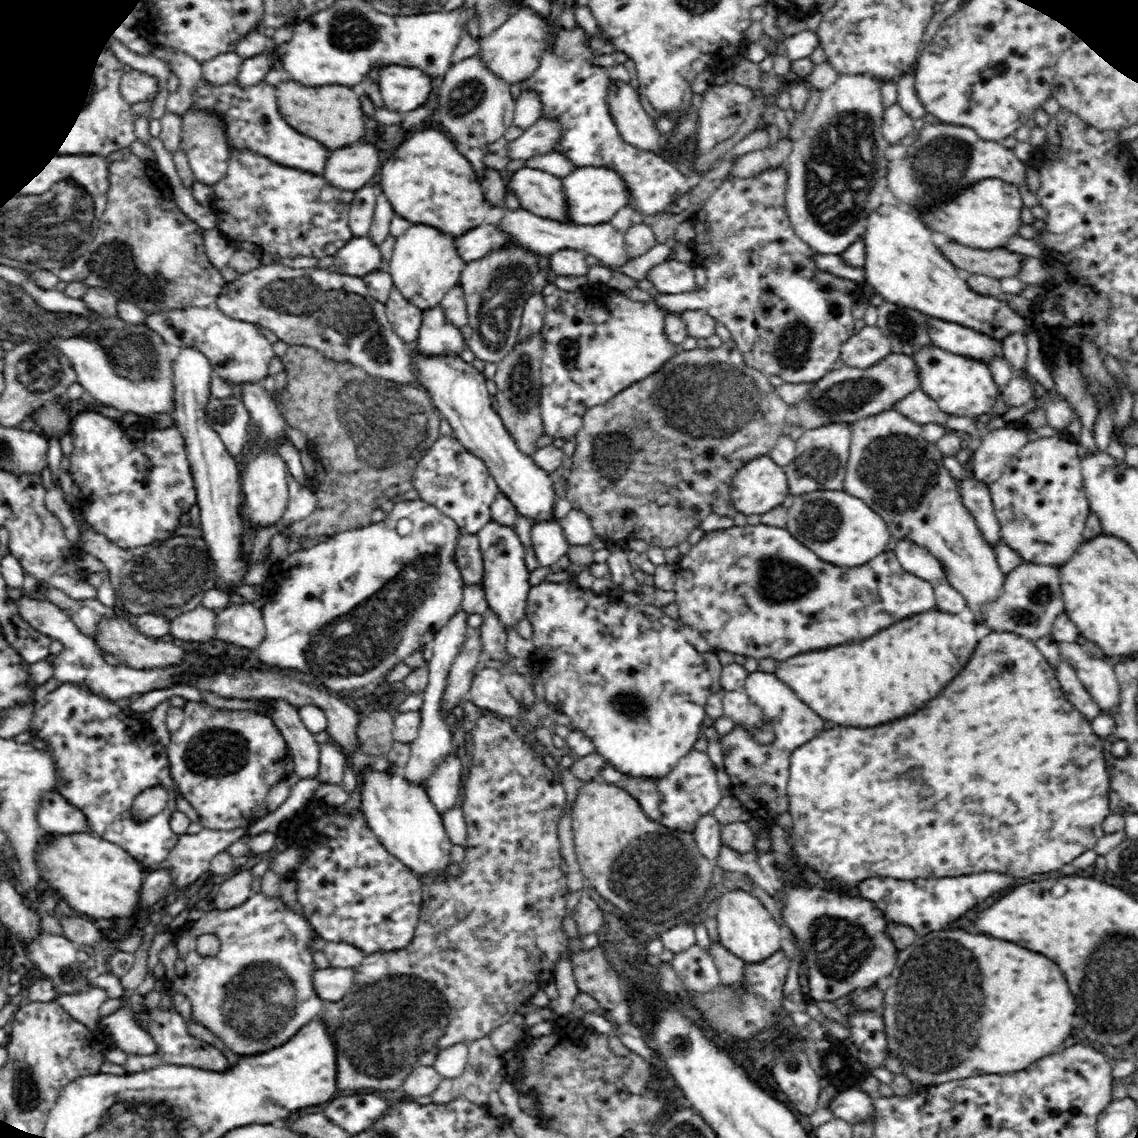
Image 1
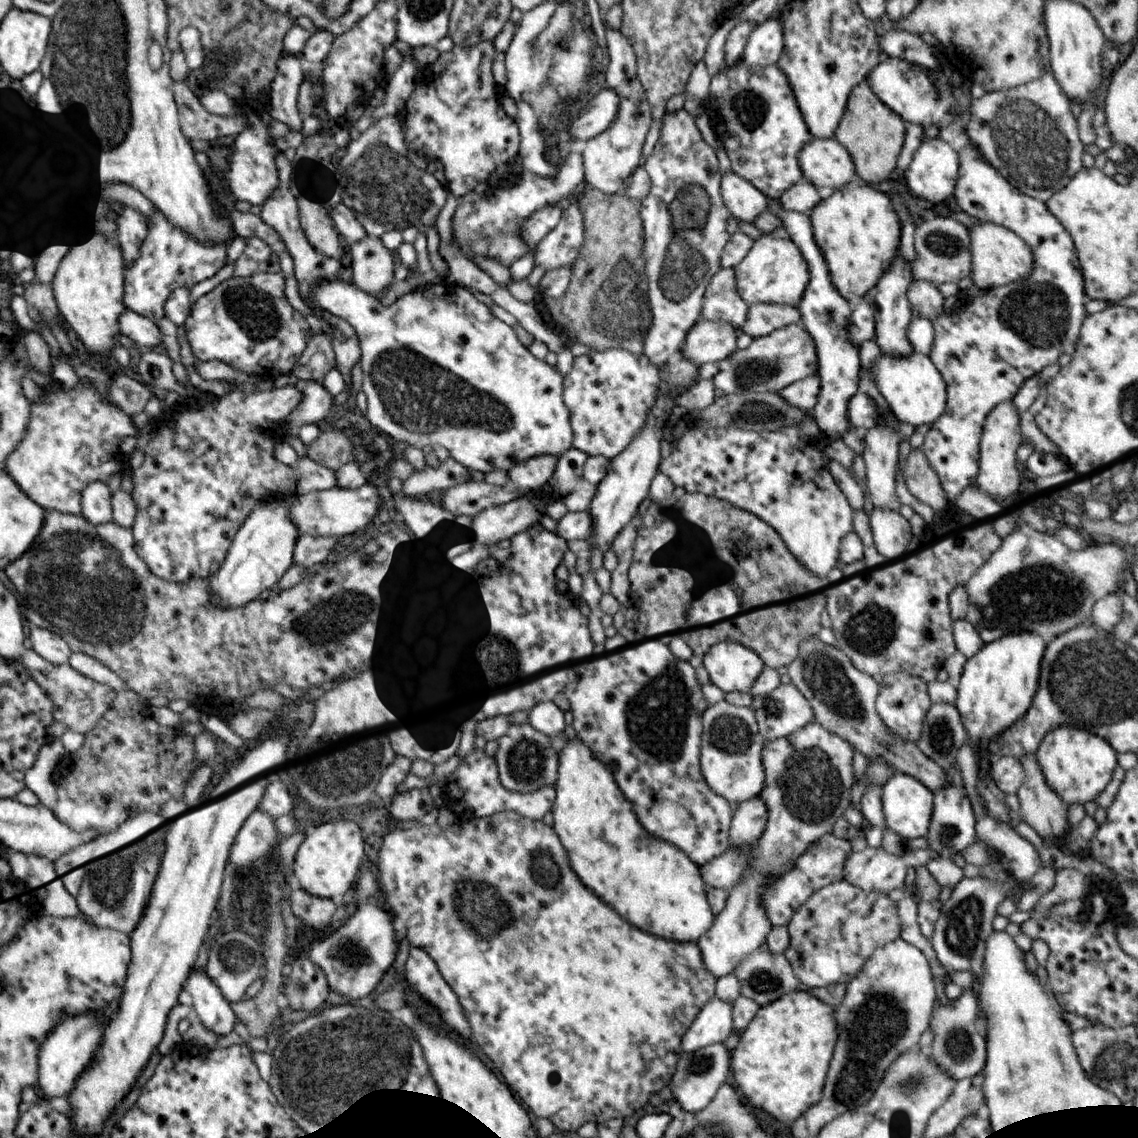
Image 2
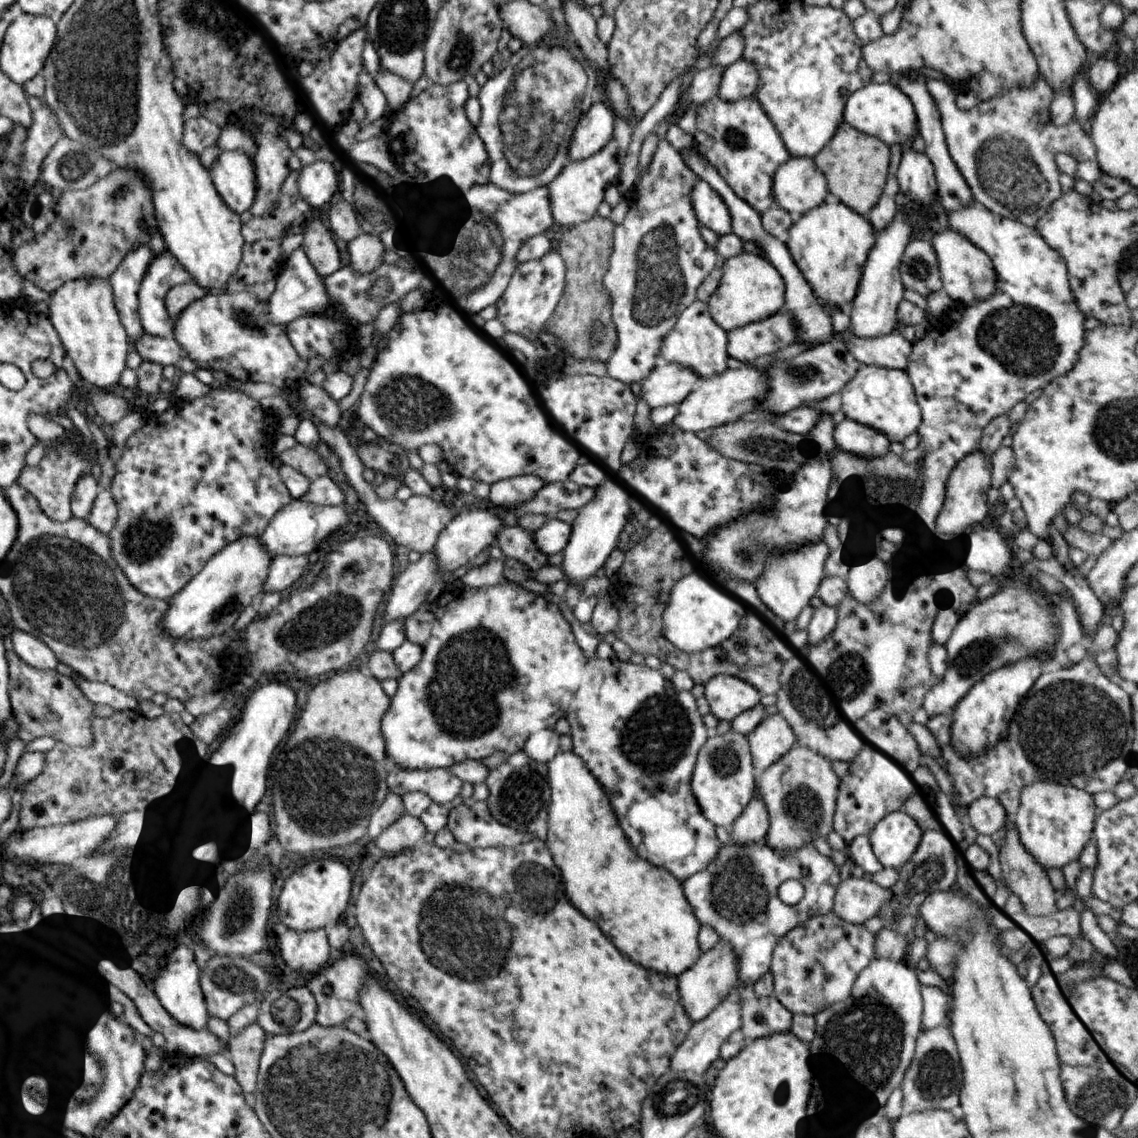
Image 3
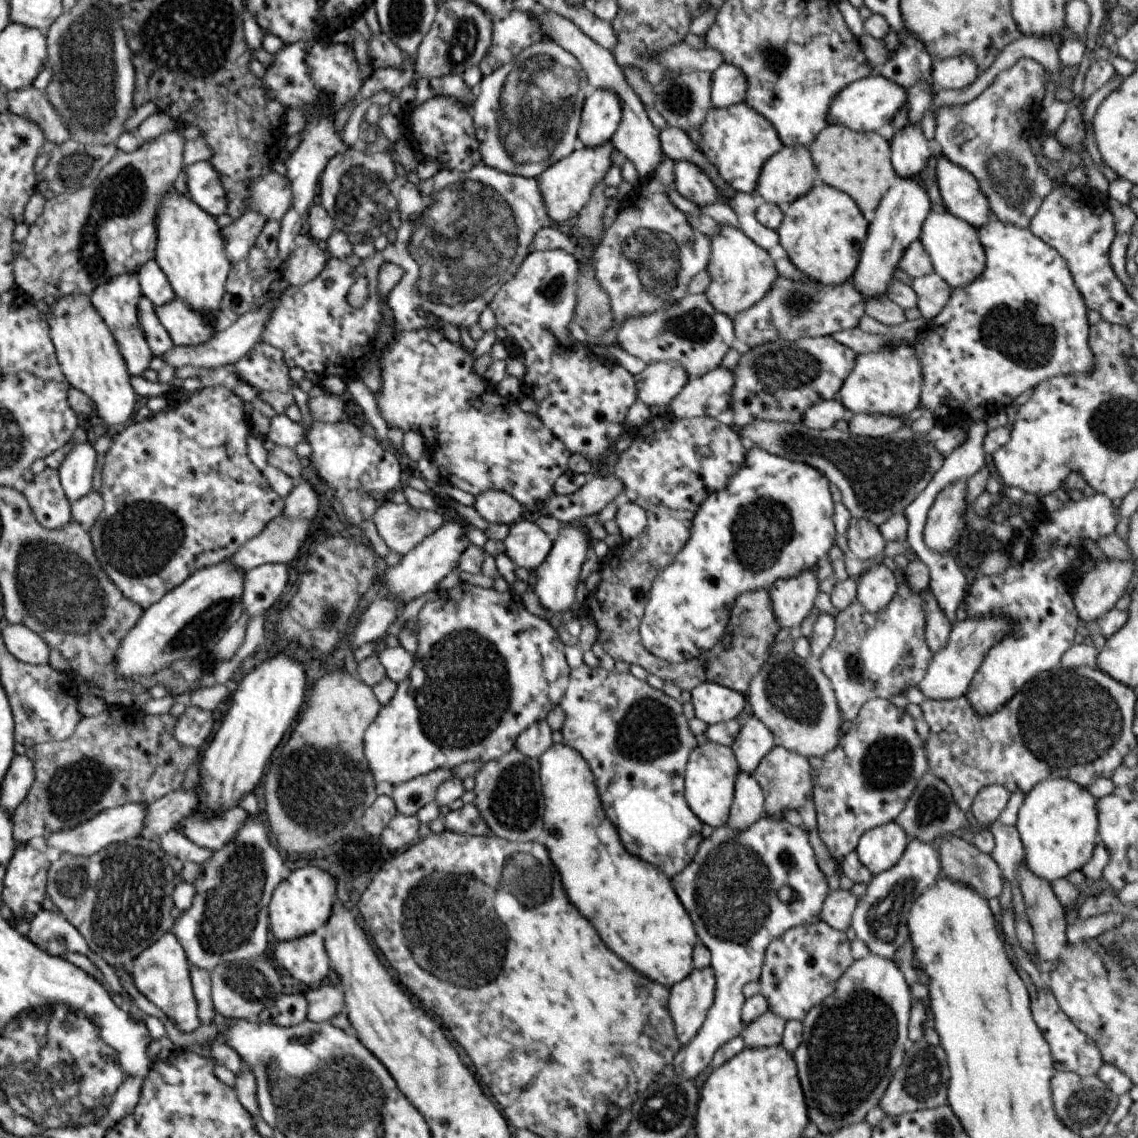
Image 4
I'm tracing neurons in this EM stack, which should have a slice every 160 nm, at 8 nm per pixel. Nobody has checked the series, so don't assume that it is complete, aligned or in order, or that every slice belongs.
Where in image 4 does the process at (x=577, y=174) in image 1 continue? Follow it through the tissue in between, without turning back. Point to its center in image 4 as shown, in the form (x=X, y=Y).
(x=890, y=383)

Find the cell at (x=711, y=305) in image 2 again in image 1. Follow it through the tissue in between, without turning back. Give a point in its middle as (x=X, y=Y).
(x=405, y=318)

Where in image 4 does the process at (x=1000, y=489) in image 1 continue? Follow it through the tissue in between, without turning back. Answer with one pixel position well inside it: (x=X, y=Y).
(x=802, y=966)

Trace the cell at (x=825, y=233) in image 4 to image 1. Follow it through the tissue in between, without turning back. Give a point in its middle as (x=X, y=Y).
(x=427, y=180)

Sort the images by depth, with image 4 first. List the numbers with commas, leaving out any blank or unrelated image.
4, 3, 2, 1

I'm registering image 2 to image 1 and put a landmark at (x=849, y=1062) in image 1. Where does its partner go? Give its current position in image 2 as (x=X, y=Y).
(x=261, y=1011)

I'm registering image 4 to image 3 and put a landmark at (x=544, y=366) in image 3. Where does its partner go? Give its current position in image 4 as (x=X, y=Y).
(x=557, y=355)

